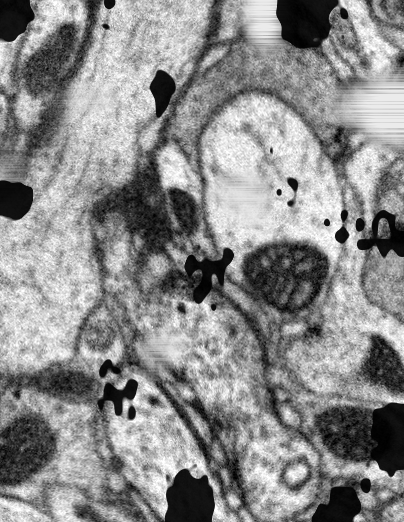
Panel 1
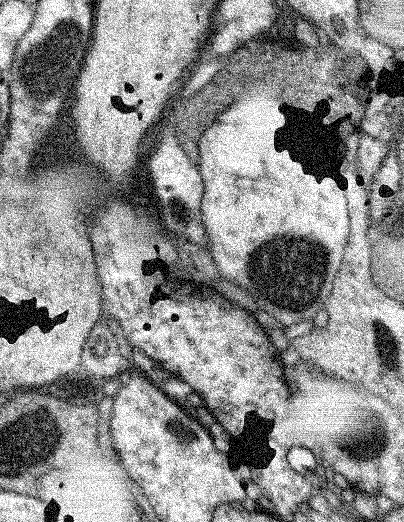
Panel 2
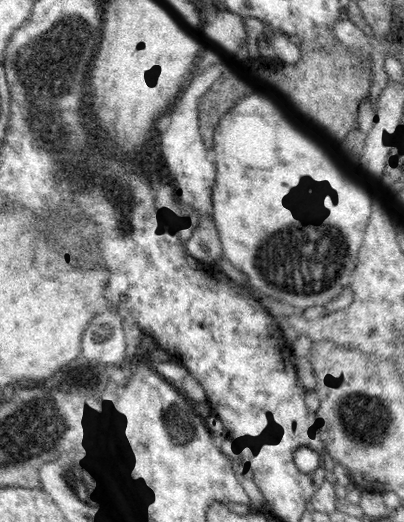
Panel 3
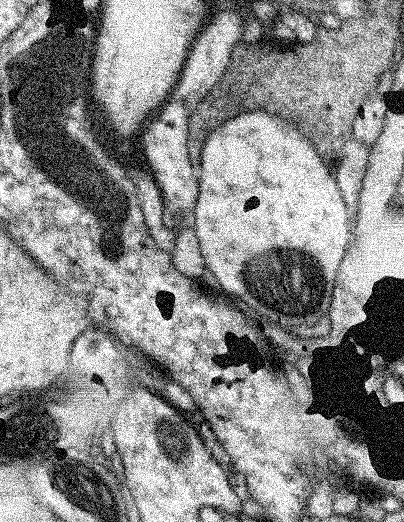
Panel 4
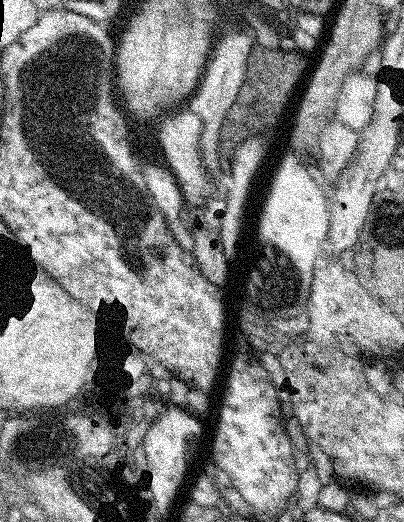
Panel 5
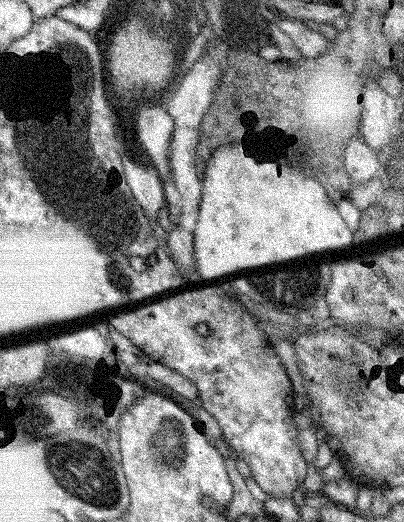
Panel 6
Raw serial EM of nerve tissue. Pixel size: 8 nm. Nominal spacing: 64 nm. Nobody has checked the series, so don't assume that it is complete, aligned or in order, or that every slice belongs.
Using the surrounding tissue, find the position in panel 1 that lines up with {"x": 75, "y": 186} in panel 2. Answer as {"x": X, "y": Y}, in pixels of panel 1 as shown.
{"x": 74, "y": 184}

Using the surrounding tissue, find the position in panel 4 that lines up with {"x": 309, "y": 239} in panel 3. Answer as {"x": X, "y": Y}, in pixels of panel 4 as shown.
{"x": 292, "y": 260}

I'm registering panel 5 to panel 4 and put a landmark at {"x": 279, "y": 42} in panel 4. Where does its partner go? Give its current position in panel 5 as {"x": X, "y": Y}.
{"x": 299, "y": 50}

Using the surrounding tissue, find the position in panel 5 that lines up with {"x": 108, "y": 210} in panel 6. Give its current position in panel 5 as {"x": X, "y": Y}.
{"x": 117, "y": 194}

